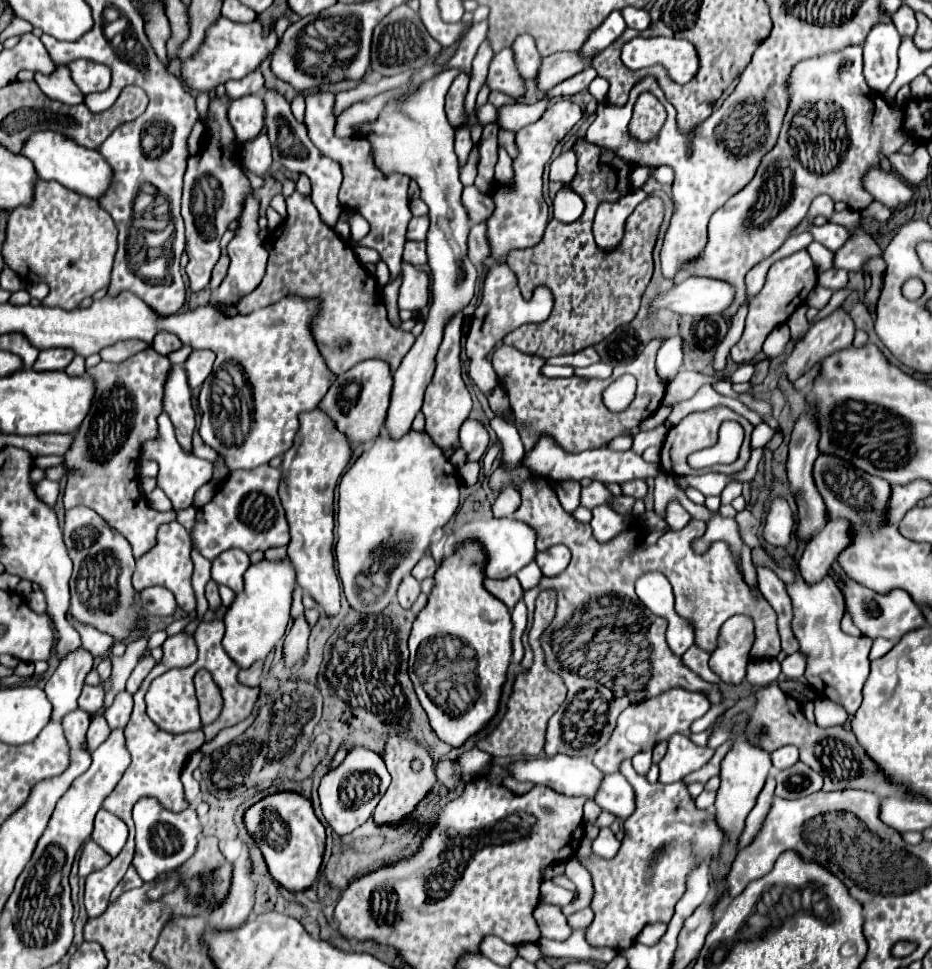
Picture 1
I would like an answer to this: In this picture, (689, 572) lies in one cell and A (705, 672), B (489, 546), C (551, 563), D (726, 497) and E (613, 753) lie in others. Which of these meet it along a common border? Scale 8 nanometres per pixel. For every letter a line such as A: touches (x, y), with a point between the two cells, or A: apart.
A: touches (696, 673)
B: touches (532, 529)
C: touches (568, 562)
D: apart
E: touches (645, 699)

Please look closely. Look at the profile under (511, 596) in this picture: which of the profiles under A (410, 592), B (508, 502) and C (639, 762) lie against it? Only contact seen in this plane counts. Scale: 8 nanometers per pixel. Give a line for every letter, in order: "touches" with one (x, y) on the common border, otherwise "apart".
A: apart
B: apart
C: apart

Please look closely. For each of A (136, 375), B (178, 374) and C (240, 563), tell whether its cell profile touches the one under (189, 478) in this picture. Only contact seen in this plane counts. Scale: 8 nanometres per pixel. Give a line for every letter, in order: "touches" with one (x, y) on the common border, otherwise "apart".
A: touches (151, 439)
B: touches (175, 435)
C: apart

